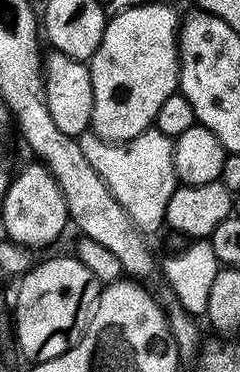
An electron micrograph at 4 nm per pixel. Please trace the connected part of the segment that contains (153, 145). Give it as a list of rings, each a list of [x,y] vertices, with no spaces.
[[[150,128],[126,142],[108,142],[92,132],[80,135],[79,141],[83,156],[91,160],[91,168],[99,172],[137,229],[150,232],[163,226],[167,200],[171,200],[179,185],[173,159],[174,139],[163,136],[163,132],[156,128]]]

